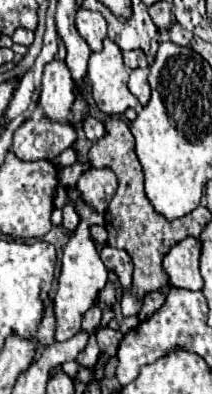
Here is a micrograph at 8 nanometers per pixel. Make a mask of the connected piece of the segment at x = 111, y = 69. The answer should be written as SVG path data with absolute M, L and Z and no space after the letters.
M103 41L103 49L99 53L91 53L89 57L89 81L91 95L105 115L123 115L127 109L137 107L137 97L127 89L127 77L131 69L123 63L121 49L111 41Z

